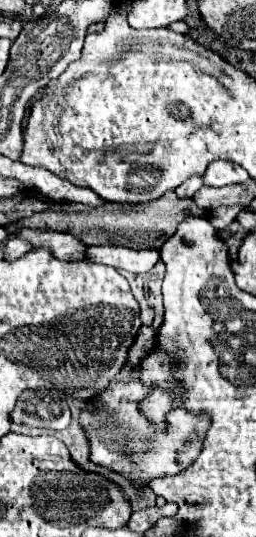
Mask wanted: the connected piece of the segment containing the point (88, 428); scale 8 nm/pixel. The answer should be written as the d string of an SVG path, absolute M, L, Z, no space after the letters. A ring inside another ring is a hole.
M139 369L121 371L121 375L117 375L115 381L103 391L97 391L79 413L81 429L89 439L89 461L121 473L139 491L143 491L153 477L177 475L193 465L203 449L201 441L211 425L211 417L207 413L191 413L183 405L169 409L165 429L155 429L149 425L139 403L145 401L155 387L157 385L143 385L139 381Z

